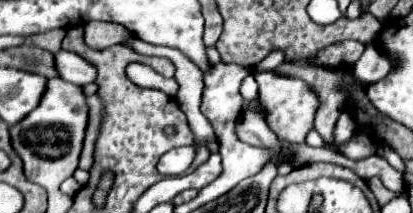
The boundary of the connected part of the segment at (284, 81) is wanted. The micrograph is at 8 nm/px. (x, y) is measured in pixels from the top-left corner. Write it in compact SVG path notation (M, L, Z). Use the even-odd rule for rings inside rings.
M255 70L253 72L257 84L259 84L259 102L261 108L267 114L267 124L269 128L287 142L301 144L305 142L307 134L313 130L313 118L319 108L319 96L313 92L313 88L301 80L301 78L291 78L291 76L281 76L273 70Z

